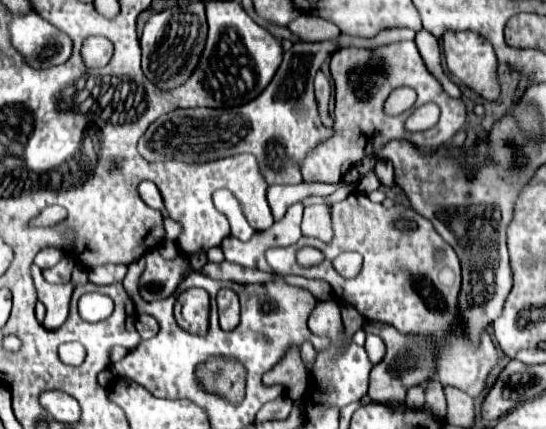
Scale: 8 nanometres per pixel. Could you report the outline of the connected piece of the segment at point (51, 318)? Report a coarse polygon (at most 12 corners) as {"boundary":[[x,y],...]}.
{"boundary":[[31,268],[37,296],[47,308],[43,326],[61,326],[73,286],[45,282]]}

